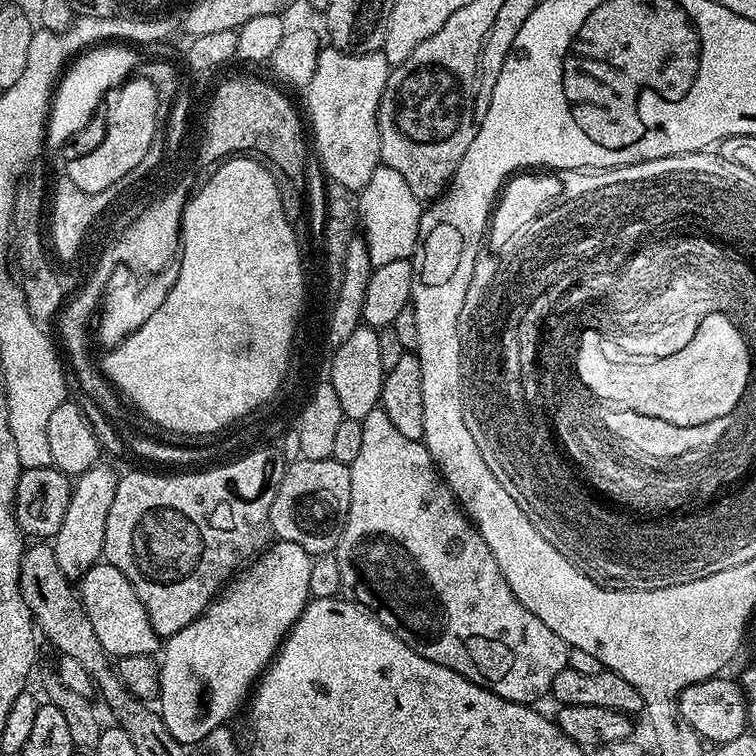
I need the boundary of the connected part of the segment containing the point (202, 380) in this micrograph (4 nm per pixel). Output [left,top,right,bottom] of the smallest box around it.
[102,160,301,430]

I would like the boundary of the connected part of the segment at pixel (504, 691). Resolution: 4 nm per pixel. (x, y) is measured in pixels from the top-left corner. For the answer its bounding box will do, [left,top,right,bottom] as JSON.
[334,406,568,705]

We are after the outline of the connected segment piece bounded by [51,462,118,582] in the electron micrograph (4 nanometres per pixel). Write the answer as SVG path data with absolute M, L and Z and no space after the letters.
M97 462L90 470L75 477L70 494L70 502L66 506L66 518L62 518L62 526L51 541L54 558L58 558L58 567L68 579L76 582L90 570L90 566L101 563L106 538L106 518L110 514L110 502L114 502L114 490L118 472L107 468L104 462Z

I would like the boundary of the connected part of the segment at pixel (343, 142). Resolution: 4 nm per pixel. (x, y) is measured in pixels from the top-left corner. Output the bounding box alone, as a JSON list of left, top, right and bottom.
[306,46,390,190]

